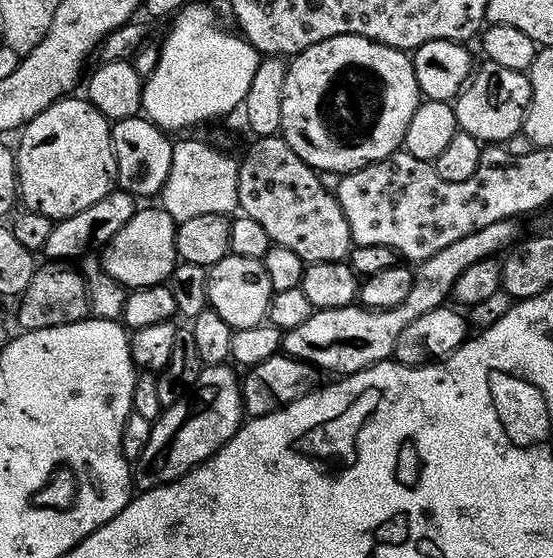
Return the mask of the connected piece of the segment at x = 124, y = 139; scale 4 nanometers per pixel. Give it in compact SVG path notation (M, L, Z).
M143 115L122 118L112 124L112 153L116 159L115 183L131 196L143 198L143 196L159 197L166 182L167 174L170 172L171 152L173 141L168 140L169 133L165 129L158 127L151 120Z

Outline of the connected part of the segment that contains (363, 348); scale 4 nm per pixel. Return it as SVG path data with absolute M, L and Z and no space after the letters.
M515 219L490 222L490 226L485 226L474 234L468 234L466 238L460 238L446 250L440 250L429 260L423 261L418 268L416 284L398 306L366 308L354 303L341 308L312 311L310 318L306 318L302 326L294 326L294 330L283 333L283 351L294 358L310 362L324 374L351 374L366 370L375 364L391 361L398 338L406 331L406 326L422 318L422 314L430 314L430 310L441 307L451 297L452 288L463 272L470 270L470 266L474 266L480 260L495 257L517 243L516 224Z

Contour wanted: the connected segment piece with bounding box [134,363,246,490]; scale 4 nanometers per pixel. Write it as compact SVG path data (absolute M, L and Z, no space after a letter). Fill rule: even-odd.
M227 363L201 367L191 390L178 402L174 402L174 406L165 408L151 425L152 433L149 434L140 457L134 460L134 484L137 489L157 488L182 478L204 460L210 459L240 429L240 425L245 423L244 399L240 393L241 377L238 372L236 376L235 367L232 367L233 369L228 367Z

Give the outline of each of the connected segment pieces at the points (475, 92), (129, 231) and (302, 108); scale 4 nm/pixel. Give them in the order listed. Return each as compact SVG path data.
M487 62L481 65L473 71L470 82L460 89L459 96L455 97L456 127L485 145L503 145L522 131L532 101L532 87L527 72L506 70L506 66Z
M161 206L137 207L130 222L126 222L126 226L122 226L122 230L118 230L118 234L114 234L112 243L103 249L103 269L128 290L149 288L155 284L165 283L178 263L176 226L177 222L172 220L167 210Z
M335 36L326 38L306 50L302 50L298 55L291 57L284 73L284 85L282 86L282 122L280 132L298 154L311 168L319 171L334 171L338 173L353 172L359 168L365 168L367 164L378 162L386 158L390 153L397 151L404 143L406 126L410 126L410 118L414 118L414 110L422 103L418 78L414 78L414 66L412 65L411 55L407 51L391 48L385 44L379 44L376 40L371 40L365 36Z

